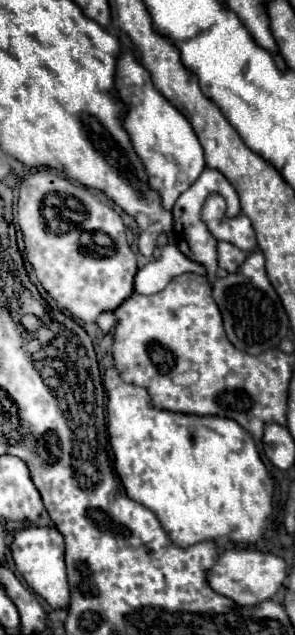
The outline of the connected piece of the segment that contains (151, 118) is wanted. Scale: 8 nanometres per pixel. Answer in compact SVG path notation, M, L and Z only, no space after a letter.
M121 54L117 64L117 92L129 106L125 116L125 128L133 140L133 148L137 156L145 162L149 184L161 192L165 208L173 208L177 196L185 192L205 170L205 158L201 142L197 140L189 120L173 108L161 92L153 88L149 80L149 72L141 68L141 64L133 58L133 54Z

